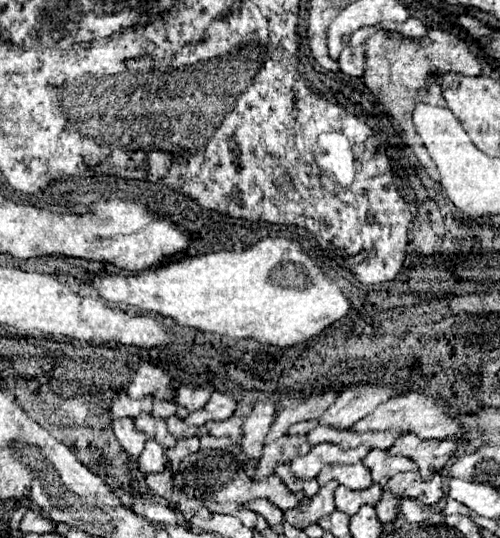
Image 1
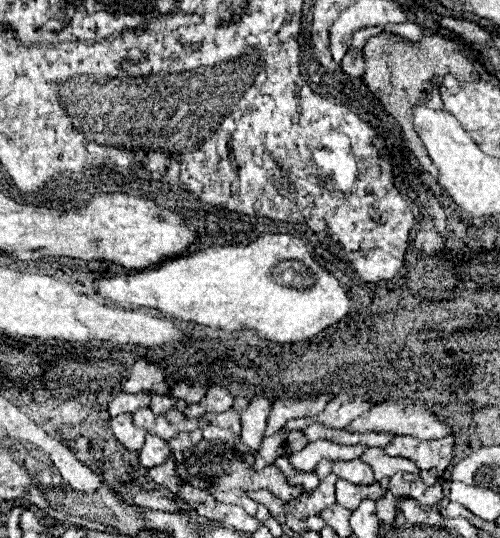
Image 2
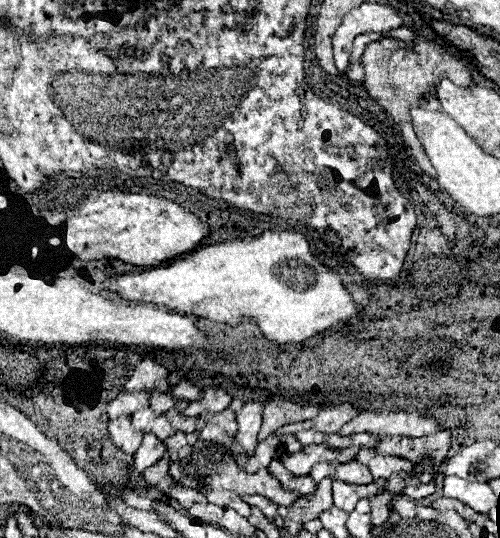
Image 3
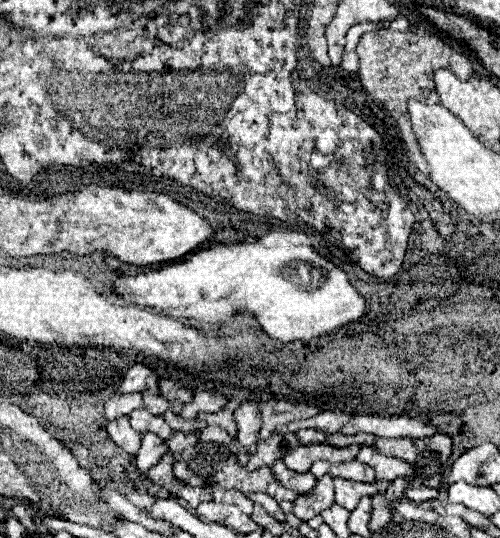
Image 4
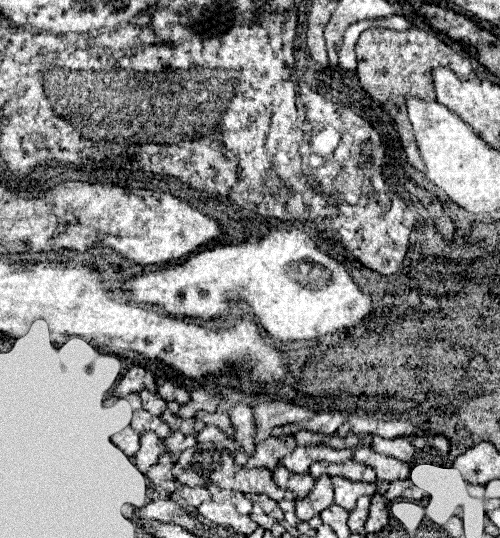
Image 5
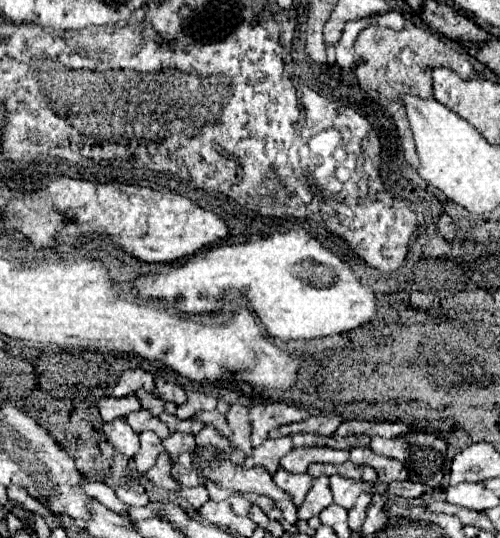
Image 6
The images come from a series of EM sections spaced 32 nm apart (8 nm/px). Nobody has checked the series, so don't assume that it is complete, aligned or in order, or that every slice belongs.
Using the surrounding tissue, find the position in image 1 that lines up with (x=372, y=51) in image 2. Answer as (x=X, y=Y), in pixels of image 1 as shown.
(x=369, y=48)

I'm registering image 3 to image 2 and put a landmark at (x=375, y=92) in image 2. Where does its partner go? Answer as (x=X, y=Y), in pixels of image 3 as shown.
(x=377, y=97)

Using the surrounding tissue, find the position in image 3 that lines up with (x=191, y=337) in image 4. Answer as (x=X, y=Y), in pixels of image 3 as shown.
(x=200, y=333)

